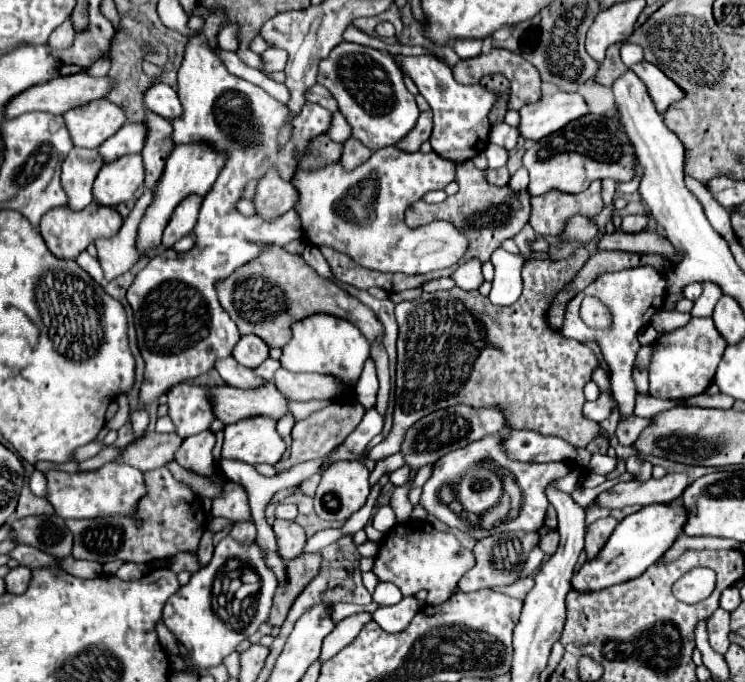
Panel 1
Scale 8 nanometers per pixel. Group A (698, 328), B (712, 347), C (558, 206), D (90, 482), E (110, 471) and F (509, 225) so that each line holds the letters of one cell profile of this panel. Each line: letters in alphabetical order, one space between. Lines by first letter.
A B
C
D E
F

